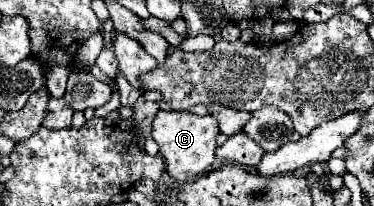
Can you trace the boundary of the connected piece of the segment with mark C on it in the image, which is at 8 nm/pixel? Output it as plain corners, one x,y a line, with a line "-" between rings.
158,110
152,122
152,138
160,146
160,156
166,162
166,170
172,178
180,182
188,182
206,172
216,160
216,136
218,122
214,116
196,116
192,112
176,112
176,110

